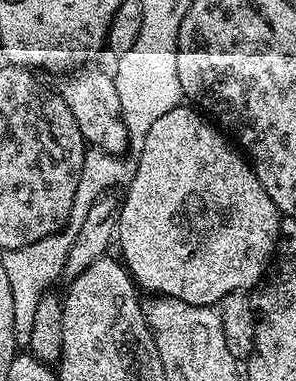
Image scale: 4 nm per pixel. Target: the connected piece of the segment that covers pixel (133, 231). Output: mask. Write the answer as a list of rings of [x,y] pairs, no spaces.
[[[179,105],[172,113],[164,113],[148,129],[148,137],[144,137],[144,145],[136,155],[136,173],[125,188],[126,195],[122,199],[122,212],[118,215],[117,246],[122,246],[121,262],[134,278],[135,284],[143,292],[151,291],[151,296],[179,299],[190,306],[213,307],[222,302],[224,296],[233,291],[249,292],[261,284],[274,258],[278,245],[278,224],[280,212],[278,206],[268,197],[264,185],[256,177],[254,168],[244,158],[241,150],[209,118],[203,117],[193,106]]]

